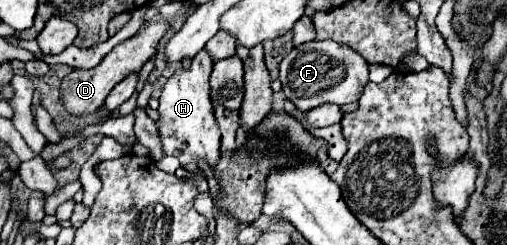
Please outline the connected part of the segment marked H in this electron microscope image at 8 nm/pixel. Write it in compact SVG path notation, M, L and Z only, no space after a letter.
M200 50L196 58L192 58L192 66L188 70L176 70L174 76L168 78L164 84L160 106L158 106L158 136L164 154L176 156L182 166L200 160L208 162L208 166L214 166L220 160L220 130L214 120L212 102L210 102L210 72L212 72L212 58L206 50Z

